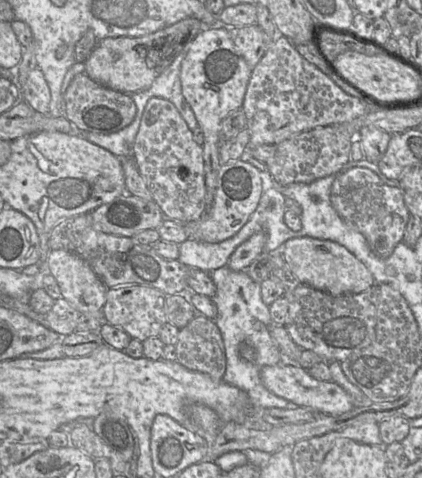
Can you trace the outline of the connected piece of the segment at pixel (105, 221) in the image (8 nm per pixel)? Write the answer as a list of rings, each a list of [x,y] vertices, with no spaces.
[[[123,194],[90,212],[95,229],[116,236],[133,237],[147,229],[157,229],[165,217],[152,201]]]

